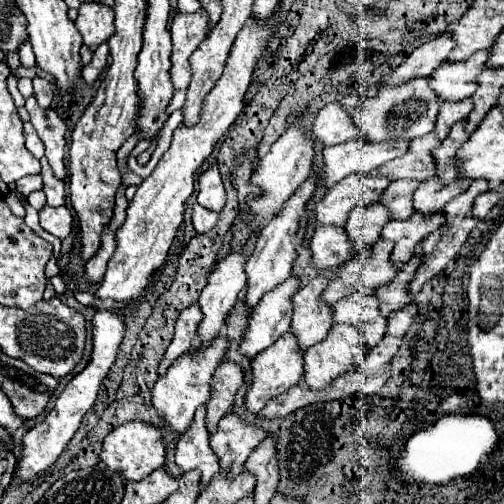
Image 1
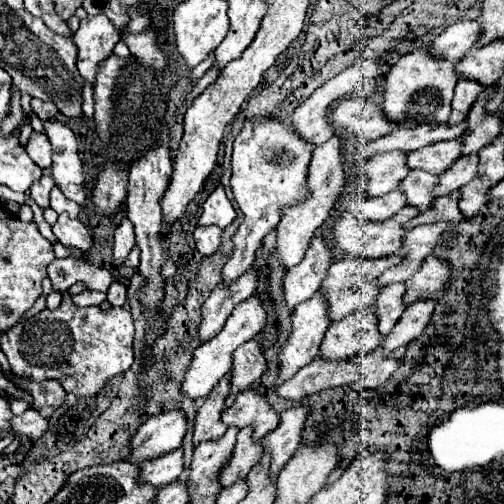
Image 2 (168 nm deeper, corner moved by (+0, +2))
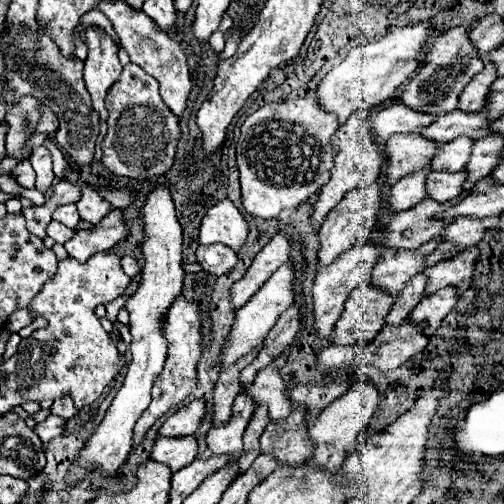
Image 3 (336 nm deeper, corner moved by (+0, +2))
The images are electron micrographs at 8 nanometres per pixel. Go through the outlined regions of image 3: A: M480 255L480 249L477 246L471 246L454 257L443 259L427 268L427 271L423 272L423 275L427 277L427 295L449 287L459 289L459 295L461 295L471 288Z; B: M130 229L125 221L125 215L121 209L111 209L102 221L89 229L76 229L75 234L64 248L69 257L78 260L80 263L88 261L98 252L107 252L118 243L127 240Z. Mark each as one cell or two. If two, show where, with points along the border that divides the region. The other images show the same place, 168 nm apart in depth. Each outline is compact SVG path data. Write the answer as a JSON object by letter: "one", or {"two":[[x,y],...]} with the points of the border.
{"A":"one","B":"one"}

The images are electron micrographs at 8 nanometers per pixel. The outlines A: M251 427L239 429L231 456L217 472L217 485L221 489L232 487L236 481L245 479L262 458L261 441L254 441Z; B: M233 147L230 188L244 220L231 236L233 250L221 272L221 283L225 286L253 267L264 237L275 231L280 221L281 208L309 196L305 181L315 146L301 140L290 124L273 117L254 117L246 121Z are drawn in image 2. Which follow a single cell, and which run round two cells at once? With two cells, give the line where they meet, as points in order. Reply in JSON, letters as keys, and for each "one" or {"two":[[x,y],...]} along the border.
{"A":"one","B":"one"}

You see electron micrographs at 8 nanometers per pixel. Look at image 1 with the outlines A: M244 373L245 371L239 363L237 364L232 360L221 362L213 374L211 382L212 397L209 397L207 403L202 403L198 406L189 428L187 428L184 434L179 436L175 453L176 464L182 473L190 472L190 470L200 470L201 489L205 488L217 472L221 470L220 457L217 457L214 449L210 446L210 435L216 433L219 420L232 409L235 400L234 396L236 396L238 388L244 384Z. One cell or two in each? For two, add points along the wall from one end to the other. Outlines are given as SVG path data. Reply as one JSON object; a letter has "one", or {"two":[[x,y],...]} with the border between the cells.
{"A":{"two":[[207,403],[204,421],[206,429],[210,434]]}}

